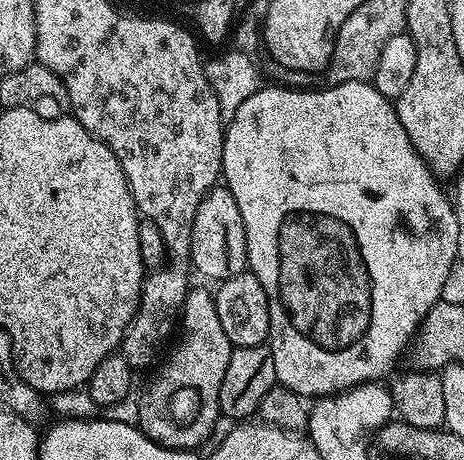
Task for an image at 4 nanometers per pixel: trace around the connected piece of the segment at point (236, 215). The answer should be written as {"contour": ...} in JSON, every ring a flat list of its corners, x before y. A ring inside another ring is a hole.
{"contour":[[215,185,200,201,193,219,190,263,193,270,208,279,221,281,247,270,247,235,236,197,224,185]]}

